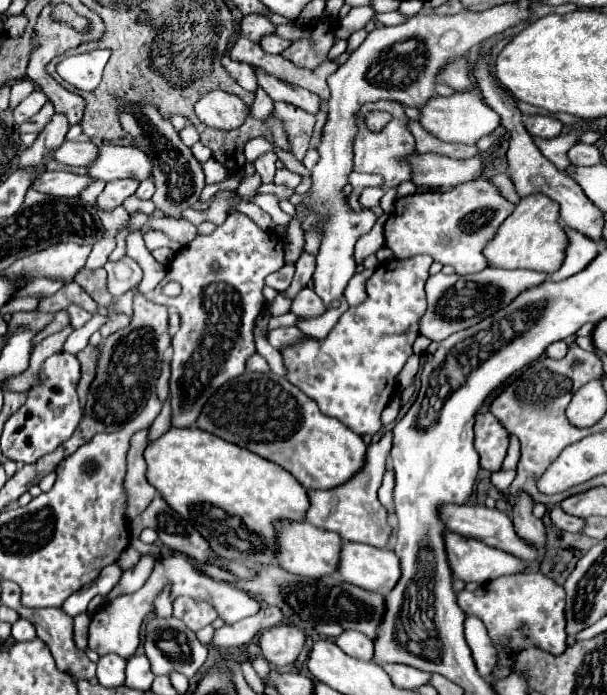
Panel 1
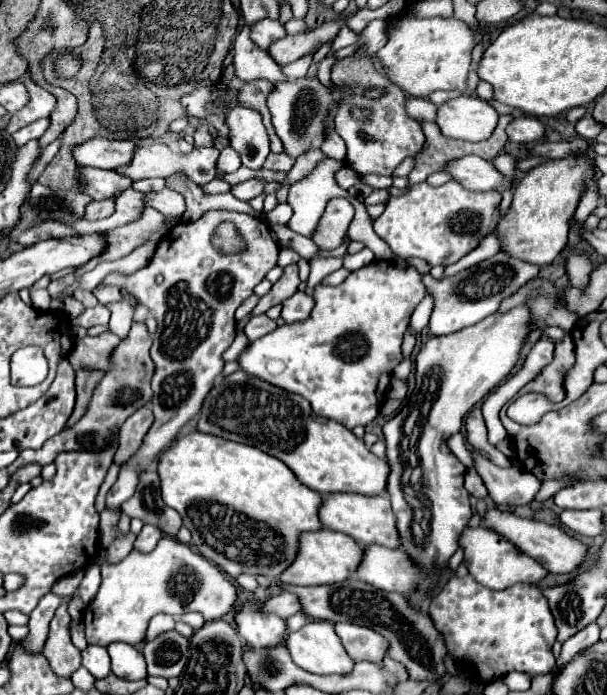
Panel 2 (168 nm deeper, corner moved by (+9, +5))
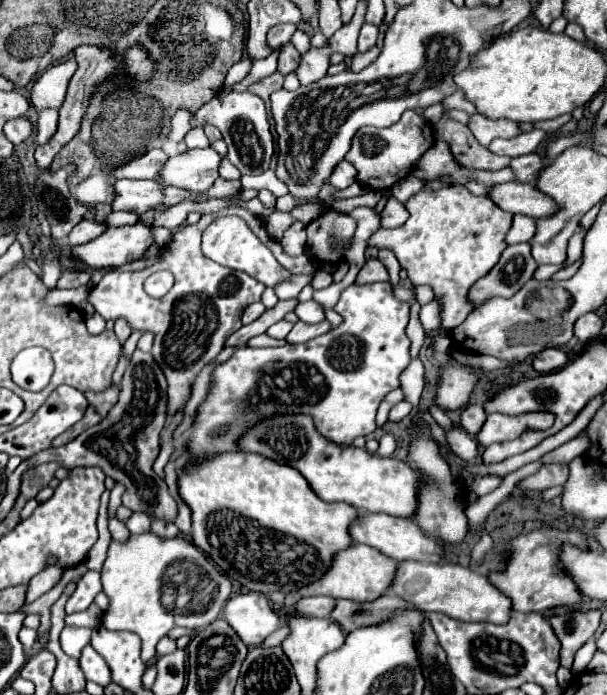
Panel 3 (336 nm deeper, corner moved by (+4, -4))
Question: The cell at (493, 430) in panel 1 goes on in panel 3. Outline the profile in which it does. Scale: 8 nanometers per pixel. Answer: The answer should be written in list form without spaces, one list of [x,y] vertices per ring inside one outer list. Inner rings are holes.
[[[468,404],[464,410],[462,410],[462,426],[470,432],[470,434],[478,434],[480,428],[484,426],[486,422],[486,410],[478,404]]]

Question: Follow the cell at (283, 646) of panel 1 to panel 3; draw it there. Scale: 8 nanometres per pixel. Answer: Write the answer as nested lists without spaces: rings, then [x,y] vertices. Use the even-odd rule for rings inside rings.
[[[258,592],[238,594],[230,598],[224,606],[222,616],[246,646],[260,646],[280,626],[278,614],[270,608],[266,596]]]

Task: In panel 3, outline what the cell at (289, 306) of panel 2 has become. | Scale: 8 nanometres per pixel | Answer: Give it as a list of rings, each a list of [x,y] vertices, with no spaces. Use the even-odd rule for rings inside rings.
[[[298,320],[294,324],[294,328],[290,330],[290,334],[286,336],[286,342],[290,344],[300,344],[300,342],[306,342],[306,340],[312,340],[314,336],[320,336],[320,334],[326,334],[330,330],[330,322],[328,320],[322,320],[318,324],[306,324],[302,320]]]

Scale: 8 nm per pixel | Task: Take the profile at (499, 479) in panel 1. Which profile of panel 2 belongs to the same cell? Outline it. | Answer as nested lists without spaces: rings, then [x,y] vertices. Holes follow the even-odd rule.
[[[459,432],[451,436],[447,444],[454,455],[466,466],[466,467],[475,467],[473,463],[473,458],[467,446],[465,445],[465,436],[462,432]]]

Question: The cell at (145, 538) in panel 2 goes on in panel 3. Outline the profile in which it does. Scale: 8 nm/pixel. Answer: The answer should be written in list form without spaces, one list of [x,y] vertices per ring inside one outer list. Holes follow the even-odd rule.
[[[162,520],[152,522],[152,532],[154,532],[158,538],[162,538],[162,540],[170,540],[170,538],[178,536],[178,528],[176,528],[174,524],[166,524],[166,522],[162,522]]]

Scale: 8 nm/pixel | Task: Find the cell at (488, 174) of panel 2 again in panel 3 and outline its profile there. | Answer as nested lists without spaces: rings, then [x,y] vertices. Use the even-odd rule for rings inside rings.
[[[504,182],[490,186],[488,198],[512,214],[524,214],[530,218],[546,218],[552,216],[558,206],[550,196],[544,196],[532,184],[524,182]]]

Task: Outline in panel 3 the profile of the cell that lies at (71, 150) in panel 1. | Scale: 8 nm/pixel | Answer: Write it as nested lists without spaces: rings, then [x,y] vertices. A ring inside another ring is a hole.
[[[148,150],[146,154],[130,160],[112,170],[114,178],[156,178],[158,168],[164,164],[168,154],[164,150]]]

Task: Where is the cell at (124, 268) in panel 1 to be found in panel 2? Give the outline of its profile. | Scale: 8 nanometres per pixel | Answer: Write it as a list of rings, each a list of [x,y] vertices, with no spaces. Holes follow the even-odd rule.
[[[101,287],[101,289],[95,289],[93,293],[95,293],[95,297],[99,299],[101,305],[123,301],[123,295],[121,295],[121,291],[117,287]]]

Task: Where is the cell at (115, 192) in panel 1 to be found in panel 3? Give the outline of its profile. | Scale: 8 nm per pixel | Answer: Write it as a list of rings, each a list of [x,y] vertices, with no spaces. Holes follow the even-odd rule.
[[[84,218],[82,222],[78,222],[74,226],[74,230],[68,234],[68,244],[84,244],[86,240],[94,240],[98,238],[102,232],[106,232],[108,226],[102,224],[102,222],[96,222],[96,220],[90,220],[90,218]]]

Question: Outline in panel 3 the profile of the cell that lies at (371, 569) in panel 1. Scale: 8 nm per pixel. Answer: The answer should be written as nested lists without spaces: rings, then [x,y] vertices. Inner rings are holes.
[[[414,560],[398,562],[390,592],[420,608],[422,612],[444,612],[450,618],[464,622],[506,624],[512,610],[510,598],[498,592],[484,574],[476,574],[470,568],[462,568],[458,564],[426,564]]]

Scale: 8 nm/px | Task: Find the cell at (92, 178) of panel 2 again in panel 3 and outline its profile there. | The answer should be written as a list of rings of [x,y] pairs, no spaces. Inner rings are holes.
[[[116,180],[112,210],[146,212],[148,208],[162,202],[162,186],[156,180]]]

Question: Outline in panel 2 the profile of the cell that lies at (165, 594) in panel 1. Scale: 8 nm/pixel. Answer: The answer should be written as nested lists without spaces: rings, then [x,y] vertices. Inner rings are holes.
[[[155,615],[147,629],[147,639],[155,639],[155,635],[171,631],[175,627],[175,619],[171,615]]]

